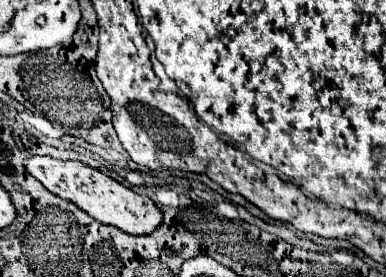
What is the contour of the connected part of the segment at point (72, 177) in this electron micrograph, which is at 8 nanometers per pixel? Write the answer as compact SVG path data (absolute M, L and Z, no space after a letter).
M33 155L33 157L25 159L25 169L29 175L33 175L37 181L41 181L43 187L47 191L51 191L53 195L75 203L85 213L89 213L95 221L113 225L125 233L147 235L151 231L155 231L155 227L159 227L159 223L163 219L163 213L157 209L157 205L147 195L139 195L139 193L127 189L123 183L103 175L99 169L89 167L81 161L61 161L61 159L53 159L53 157Z

